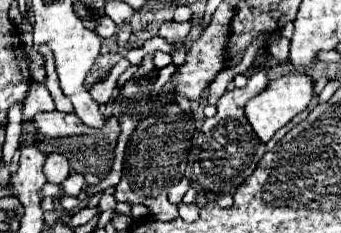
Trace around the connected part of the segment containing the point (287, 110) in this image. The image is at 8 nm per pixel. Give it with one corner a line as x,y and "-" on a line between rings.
293,72
283,74
283,76
275,78
275,80
271,80
261,94
257,94
255,98
251,98
247,102
245,114
247,114
247,120
253,126
255,134
259,136
259,140
267,142
267,140
271,140
271,136
279,128
289,124
293,116
303,112
309,106
309,102
313,100
313,96
315,96
313,94
313,80
307,74
293,74

